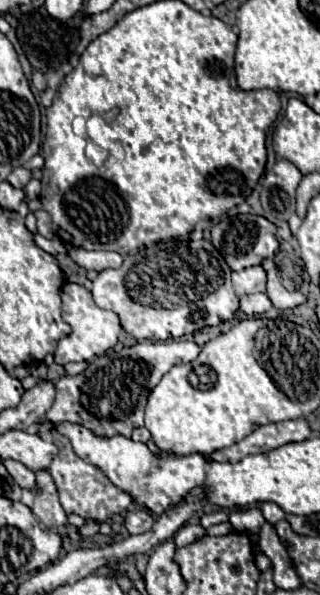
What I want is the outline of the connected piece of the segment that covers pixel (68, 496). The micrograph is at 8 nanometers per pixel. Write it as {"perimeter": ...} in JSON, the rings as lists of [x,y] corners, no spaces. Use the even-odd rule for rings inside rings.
{"perimeter":[[[57,430],[51,432],[51,440],[53,444],[59,448],[59,454],[55,456],[55,460],[51,462],[49,466],[49,474],[53,476],[55,484],[57,484],[57,490],[59,490],[59,500],[61,500],[61,506],[67,514],[79,514],[87,520],[93,520],[93,522],[105,522],[109,518],[115,518],[119,516],[121,512],[125,512],[129,506],[131,506],[131,496],[117,490],[109,478],[93,464],[81,460],[75,452],[73,452],[73,446],[67,438],[63,438]]]}

